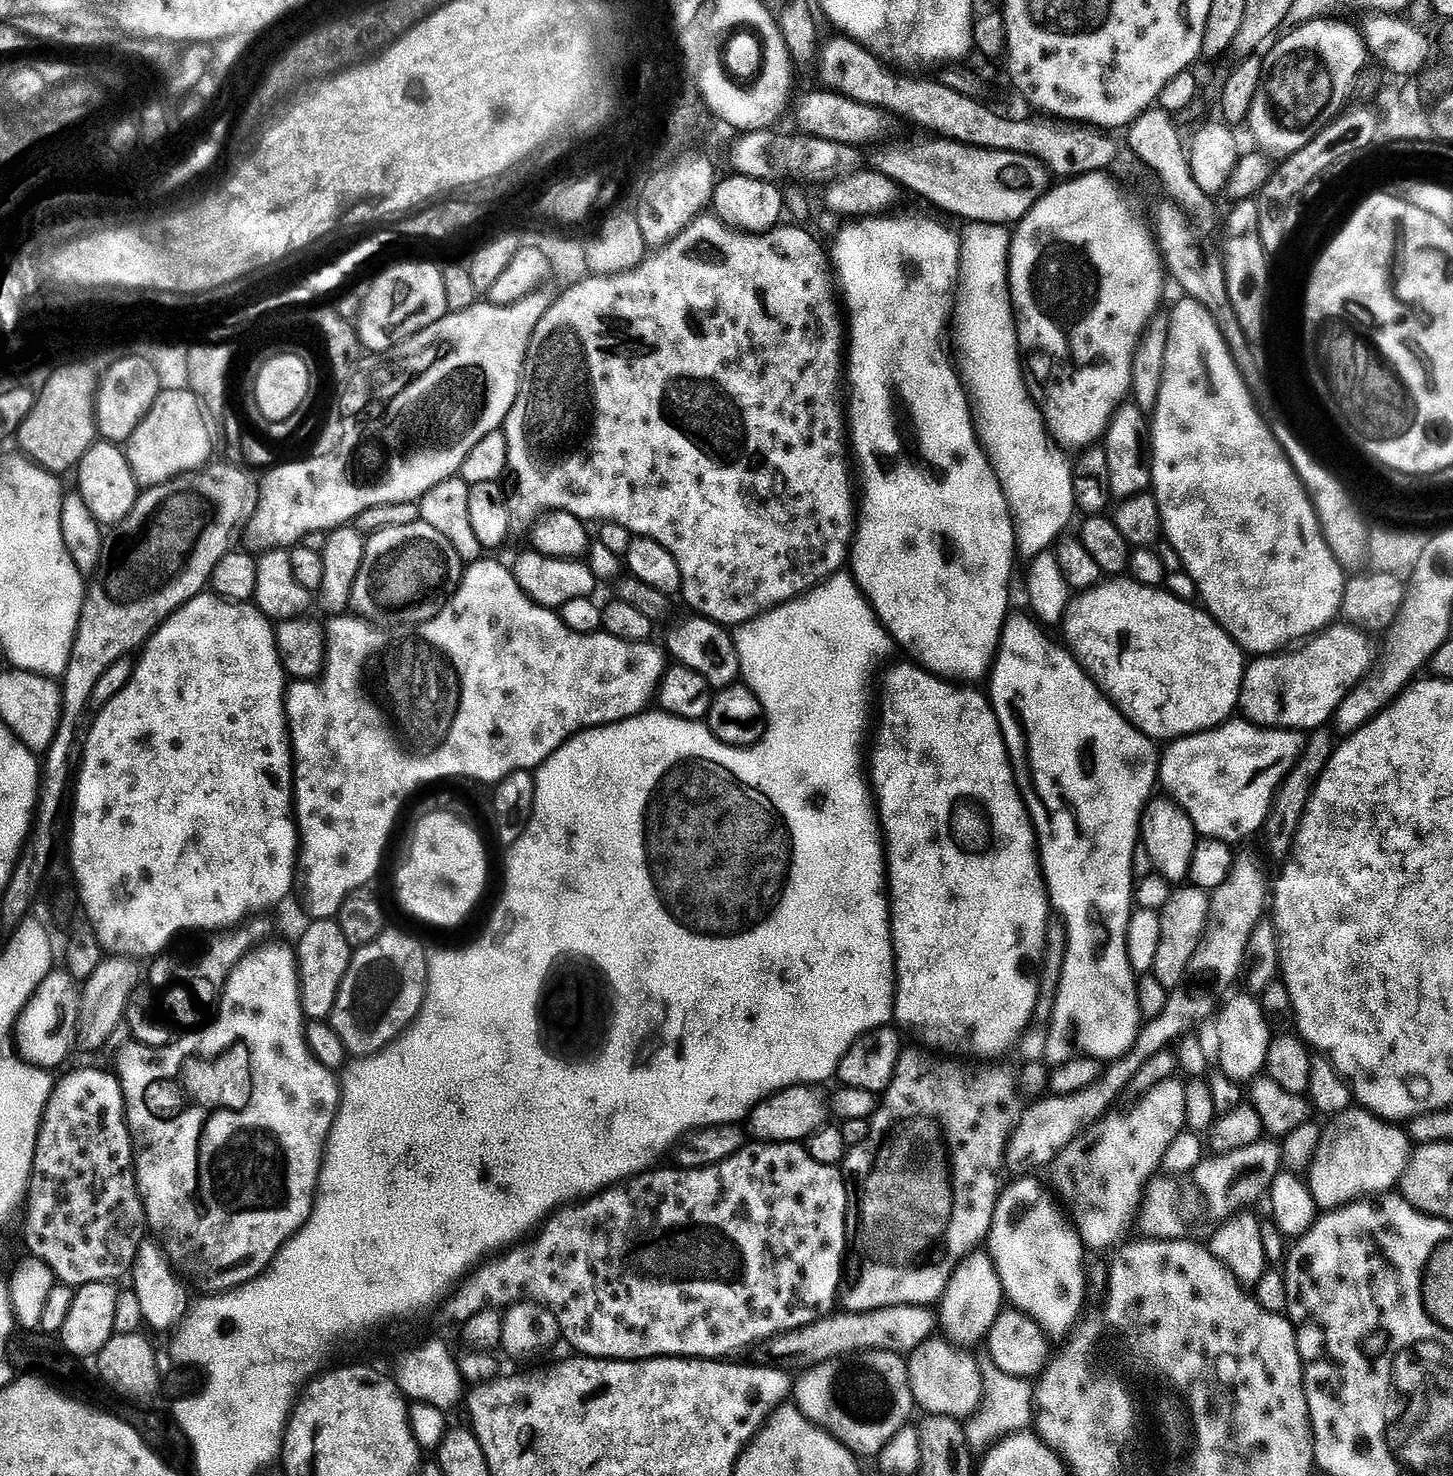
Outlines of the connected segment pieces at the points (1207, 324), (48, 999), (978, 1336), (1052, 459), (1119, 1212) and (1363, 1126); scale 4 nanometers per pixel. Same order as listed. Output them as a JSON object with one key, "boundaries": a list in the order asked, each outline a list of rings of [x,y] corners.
{"boundaries":[[[[1180,298],[1180,301],[1173,306],[1172,312],[1170,311],[1170,319],[1168,322],[1168,345],[1166,346],[1166,370],[1164,371],[1164,390],[1158,394],[1158,402],[1156,403],[1155,415],[1150,420],[1150,484],[1153,489],[1160,488],[1164,484],[1164,488],[1158,490],[1155,489],[1154,495],[1158,506],[1160,507],[1160,522],[1162,525],[1163,535],[1166,537],[1167,543],[1172,545],[1173,550],[1178,554],[1183,571],[1188,571],[1190,579],[1196,583],[1196,588],[1200,591],[1200,596],[1203,607],[1206,609],[1208,615],[1214,617],[1216,621],[1224,627],[1228,633],[1231,634],[1232,639],[1244,649],[1245,653],[1255,654],[1257,657],[1267,656],[1269,654],[1279,653],[1281,650],[1287,649],[1295,640],[1301,640],[1300,642],[1307,641],[1309,638],[1321,633],[1325,628],[1329,627],[1333,623],[1332,620],[1335,616],[1341,615],[1340,603],[1344,597],[1344,585],[1346,583],[1345,569],[1340,567],[1340,564],[1336,561],[1336,556],[1330,550],[1330,546],[1324,541],[1324,531],[1320,529],[1320,523],[1316,517],[1316,511],[1312,505],[1312,499],[1308,496],[1308,492],[1304,488],[1304,483],[1300,480],[1300,476],[1297,473],[1287,473],[1287,465],[1280,463],[1278,454],[1275,453],[1274,447],[1279,443],[1277,442],[1274,434],[1268,428],[1266,422],[1259,414],[1259,410],[1256,408],[1256,401],[1253,393],[1248,393],[1248,384],[1240,377],[1240,372],[1236,369],[1236,360],[1234,357],[1233,349],[1229,348],[1227,342],[1222,338],[1220,333],[1220,327],[1214,322],[1214,318],[1210,314],[1210,310],[1206,310],[1206,306],[1202,306],[1197,300],[1191,298]]],[[[53,970],[38,986],[14,1027],[14,1048],[25,1064],[56,1070],[67,1058],[68,1050],[74,1044],[74,1033],[80,1017],[81,997],[75,989],[77,987],[66,970]]],[[[973,1250],[969,1252],[966,1259],[961,1260],[956,1265],[954,1271],[949,1275],[948,1283],[944,1290],[944,1299],[939,1301],[938,1304],[938,1324],[941,1329],[944,1327],[945,1333],[943,1335],[953,1345],[964,1346],[960,1344],[976,1344],[979,1340],[981,1343],[994,1326],[996,1319],[999,1318],[1005,1304],[1005,1290],[996,1270],[995,1262],[992,1261],[987,1251]]],[[[969,223],[968,229],[965,230],[964,236],[959,237],[960,242],[960,271],[958,273],[958,296],[960,292],[960,301],[954,304],[954,324],[956,320],[956,348],[960,351],[960,364],[958,363],[958,372],[962,377],[962,383],[970,397],[971,407],[974,409],[974,423],[978,433],[978,439],[986,453],[990,467],[996,474],[997,480],[1000,481],[1000,489],[1004,492],[1004,497],[1008,500],[1008,510],[1012,514],[1013,521],[1016,525],[1016,534],[1018,537],[1019,555],[1025,558],[1041,556],[1043,552],[1049,551],[1049,548],[1065,533],[1068,523],[1072,520],[1072,512],[1077,511],[1076,499],[1074,498],[1074,486],[1072,485],[1073,465],[1067,464],[1060,456],[1052,453],[1050,437],[1047,429],[1044,427],[1043,413],[1037,408],[1028,393],[1028,386],[1024,383],[1024,369],[1022,367],[1022,357],[1020,354],[1020,343],[1016,337],[1016,318],[1012,315],[1012,294],[1008,290],[1008,253],[1010,251],[1010,232],[1002,224],[986,223]]],[[[1171,1078],[1154,1086],[1133,1103],[1136,1105],[1125,1116],[1105,1119],[1100,1137],[1085,1156],[1077,1158],[1076,1164],[1064,1158],[1055,1161],[1055,1191],[1064,1195],[1063,1203],[1070,1209],[1085,1249],[1116,1248],[1113,1240],[1125,1237],[1124,1225],[1132,1214],[1133,1204],[1141,1204],[1146,1183],[1157,1173],[1156,1168],[1163,1165],[1170,1142],[1185,1131],[1186,1094],[1184,1084],[1177,1080]]],[[[1347,1110],[1340,1115],[1337,1115],[1332,1125],[1329,1128],[1325,1127],[1320,1133],[1320,1145],[1316,1151],[1316,1156],[1312,1160],[1312,1166],[1310,1169],[1310,1175],[1307,1177],[1306,1183],[1309,1190],[1312,1192],[1313,1198],[1316,1200],[1316,1207],[1320,1210],[1335,1210],[1337,1208],[1345,1207],[1353,1202],[1359,1201],[1361,1198],[1372,1198],[1375,1192],[1384,1192],[1380,1194],[1388,1194],[1388,1192],[1399,1185],[1400,1179],[1404,1177],[1404,1171],[1408,1165],[1408,1161],[1412,1158],[1412,1153],[1414,1151],[1413,1141],[1410,1139],[1407,1131],[1403,1127],[1397,1126],[1395,1123],[1381,1120],[1379,1116],[1372,1115],[1371,1112],[1367,1110],[1359,1110],[1360,1112],[1354,1112],[1355,1110]]]]}

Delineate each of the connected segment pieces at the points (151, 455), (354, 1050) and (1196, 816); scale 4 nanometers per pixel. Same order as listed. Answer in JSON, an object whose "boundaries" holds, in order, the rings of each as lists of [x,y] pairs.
{"boundaries":[[[[181,386],[169,392],[161,391],[126,443],[126,455],[137,485],[141,489],[155,490],[160,484],[203,469],[212,456],[212,432],[208,427],[210,421],[204,406],[191,388]]],[[[386,930],[374,942],[353,951],[350,970],[330,1017],[332,1029],[353,1057],[372,1056],[415,1020],[427,989],[428,956],[423,946],[404,932]]],[[[1243,718],[1236,719],[1209,732],[1171,741],[1160,761],[1158,780],[1168,791],[1165,793],[1188,815],[1197,833],[1210,840],[1242,840],[1258,831],[1264,819],[1266,824],[1276,792],[1305,747],[1305,737],[1299,731],[1261,728]]]]}

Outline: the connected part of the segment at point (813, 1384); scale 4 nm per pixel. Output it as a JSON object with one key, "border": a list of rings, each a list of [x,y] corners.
{"border":[[[865,1351],[851,1358],[841,1358],[809,1367],[794,1384],[794,1403],[810,1422],[814,1422],[836,1440],[840,1440],[857,1457],[876,1458],[899,1431],[909,1427],[914,1401],[908,1378],[908,1365],[903,1355],[886,1351]]]}

